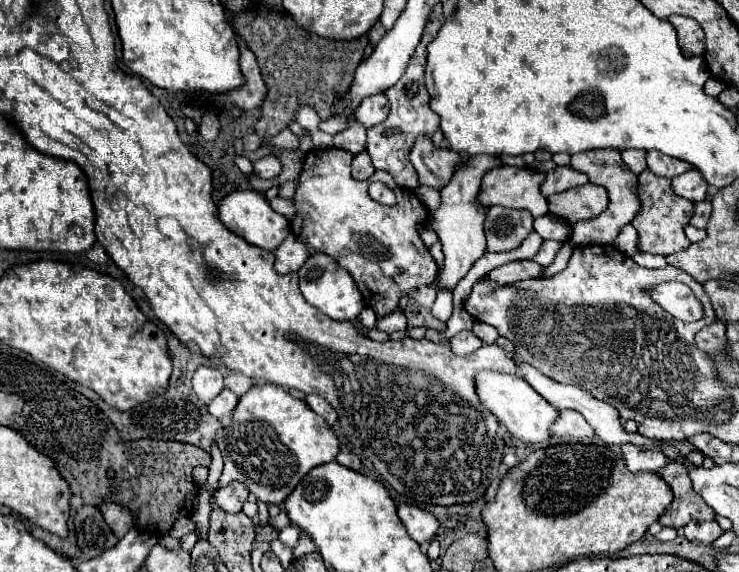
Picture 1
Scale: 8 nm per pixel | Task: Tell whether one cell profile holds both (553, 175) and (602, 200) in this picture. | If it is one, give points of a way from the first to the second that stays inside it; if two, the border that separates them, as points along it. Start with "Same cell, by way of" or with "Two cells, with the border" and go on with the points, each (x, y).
Two cells, with the border (547, 199), (549, 197), (552, 197), (554, 194), (564, 193), (566, 192), (566, 190), (571, 190), (572, 188), (583, 186), (584, 184), (589, 183)

